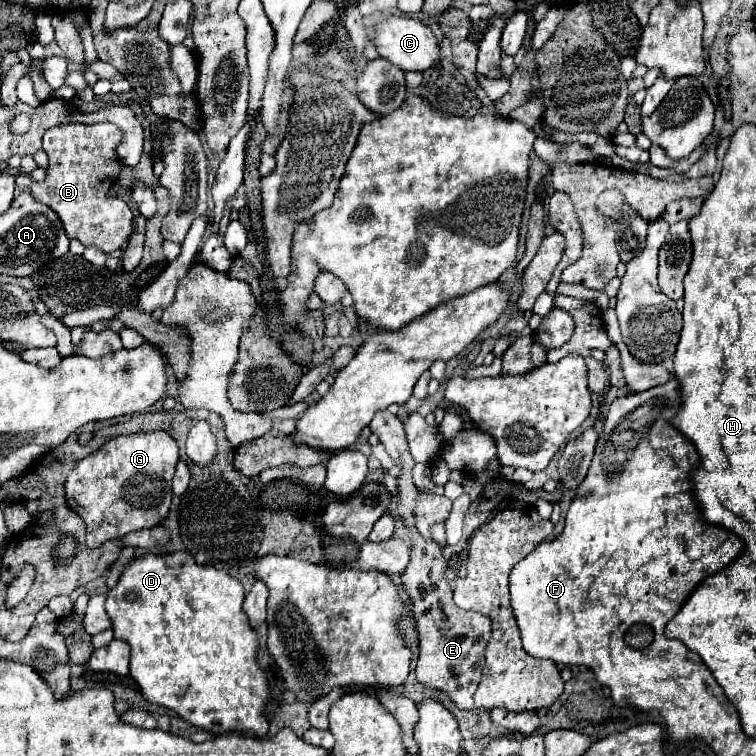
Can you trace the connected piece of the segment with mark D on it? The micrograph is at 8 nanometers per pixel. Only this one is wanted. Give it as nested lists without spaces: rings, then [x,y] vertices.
[[[151,553],[133,559],[119,583],[107,593],[105,609],[113,621],[115,639],[127,641],[131,647],[131,677],[149,703],[163,705],[187,723],[213,735],[229,731],[255,737],[267,735],[265,705],[269,701],[269,681],[257,663],[259,637],[241,609],[243,599],[243,585],[235,577],[215,567],[195,565],[189,553]]]

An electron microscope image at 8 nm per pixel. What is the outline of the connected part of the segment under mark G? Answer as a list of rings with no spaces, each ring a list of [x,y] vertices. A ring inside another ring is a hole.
[[[151,431],[151,433],[115,437],[107,441],[99,451],[79,461],[67,477],[65,491],[67,491],[67,505],[75,513],[79,513],[87,523],[87,541],[85,541],[87,547],[95,549],[95,547],[101,547],[109,539],[117,539],[131,531],[159,525],[169,513],[169,505],[173,497],[171,479],[173,479],[177,461],[179,461],[179,449],[167,431]]]

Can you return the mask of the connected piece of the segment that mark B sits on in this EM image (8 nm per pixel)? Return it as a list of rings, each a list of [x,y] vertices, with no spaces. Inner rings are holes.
[[[71,123],[45,131],[43,149],[49,155],[49,169],[45,181],[31,187],[31,195],[59,215],[69,239],[79,239],[85,247],[93,245],[105,253],[121,249],[133,231],[133,215],[127,203],[107,195],[121,165],[115,153],[117,143],[121,143],[121,129],[111,123]]]

